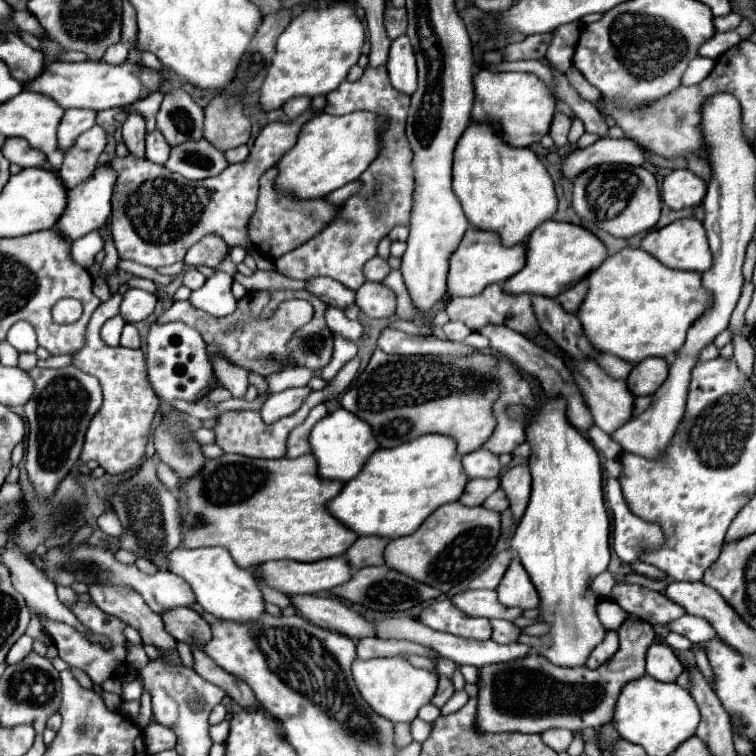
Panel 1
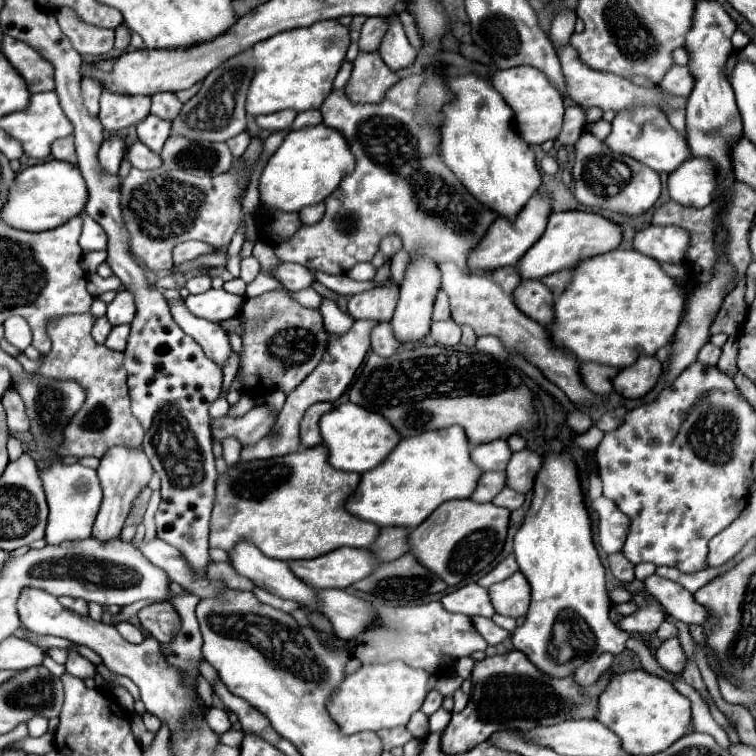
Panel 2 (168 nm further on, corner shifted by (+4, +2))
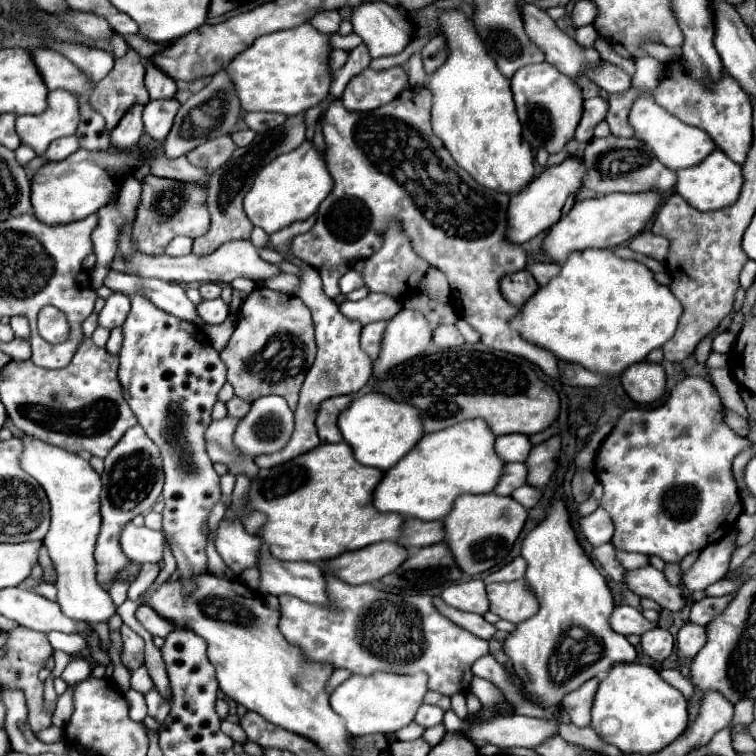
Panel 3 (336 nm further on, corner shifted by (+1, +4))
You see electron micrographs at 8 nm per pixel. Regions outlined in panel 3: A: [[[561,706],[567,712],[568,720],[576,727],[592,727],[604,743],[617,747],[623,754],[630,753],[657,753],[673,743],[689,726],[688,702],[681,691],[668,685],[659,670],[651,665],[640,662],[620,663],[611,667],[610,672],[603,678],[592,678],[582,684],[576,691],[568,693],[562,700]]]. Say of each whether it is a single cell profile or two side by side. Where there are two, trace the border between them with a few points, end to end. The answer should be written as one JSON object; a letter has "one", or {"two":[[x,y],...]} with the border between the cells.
{"A":{"two":[[600,679],[591,702],[590,725]]}}

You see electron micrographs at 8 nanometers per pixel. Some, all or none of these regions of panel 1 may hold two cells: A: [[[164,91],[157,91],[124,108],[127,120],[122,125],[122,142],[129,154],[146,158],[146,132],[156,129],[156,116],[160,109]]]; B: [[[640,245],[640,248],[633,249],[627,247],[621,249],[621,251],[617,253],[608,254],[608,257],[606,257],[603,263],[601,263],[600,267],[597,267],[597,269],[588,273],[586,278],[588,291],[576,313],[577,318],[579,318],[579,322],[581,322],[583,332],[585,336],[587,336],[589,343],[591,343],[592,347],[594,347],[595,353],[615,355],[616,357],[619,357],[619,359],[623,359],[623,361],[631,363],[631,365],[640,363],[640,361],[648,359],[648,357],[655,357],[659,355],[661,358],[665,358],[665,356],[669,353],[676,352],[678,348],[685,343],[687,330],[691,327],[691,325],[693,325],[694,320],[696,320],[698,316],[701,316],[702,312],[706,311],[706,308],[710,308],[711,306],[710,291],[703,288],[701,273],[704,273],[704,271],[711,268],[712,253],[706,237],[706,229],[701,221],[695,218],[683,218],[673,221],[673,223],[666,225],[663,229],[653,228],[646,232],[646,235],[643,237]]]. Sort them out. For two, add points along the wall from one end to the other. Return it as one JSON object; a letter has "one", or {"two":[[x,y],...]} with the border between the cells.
{"A":{"two":[[127,114],[135,112],[144,121],[146,131]]},"B":{"two":[[640,248],[652,254],[670,268],[697,271],[700,274]]}}

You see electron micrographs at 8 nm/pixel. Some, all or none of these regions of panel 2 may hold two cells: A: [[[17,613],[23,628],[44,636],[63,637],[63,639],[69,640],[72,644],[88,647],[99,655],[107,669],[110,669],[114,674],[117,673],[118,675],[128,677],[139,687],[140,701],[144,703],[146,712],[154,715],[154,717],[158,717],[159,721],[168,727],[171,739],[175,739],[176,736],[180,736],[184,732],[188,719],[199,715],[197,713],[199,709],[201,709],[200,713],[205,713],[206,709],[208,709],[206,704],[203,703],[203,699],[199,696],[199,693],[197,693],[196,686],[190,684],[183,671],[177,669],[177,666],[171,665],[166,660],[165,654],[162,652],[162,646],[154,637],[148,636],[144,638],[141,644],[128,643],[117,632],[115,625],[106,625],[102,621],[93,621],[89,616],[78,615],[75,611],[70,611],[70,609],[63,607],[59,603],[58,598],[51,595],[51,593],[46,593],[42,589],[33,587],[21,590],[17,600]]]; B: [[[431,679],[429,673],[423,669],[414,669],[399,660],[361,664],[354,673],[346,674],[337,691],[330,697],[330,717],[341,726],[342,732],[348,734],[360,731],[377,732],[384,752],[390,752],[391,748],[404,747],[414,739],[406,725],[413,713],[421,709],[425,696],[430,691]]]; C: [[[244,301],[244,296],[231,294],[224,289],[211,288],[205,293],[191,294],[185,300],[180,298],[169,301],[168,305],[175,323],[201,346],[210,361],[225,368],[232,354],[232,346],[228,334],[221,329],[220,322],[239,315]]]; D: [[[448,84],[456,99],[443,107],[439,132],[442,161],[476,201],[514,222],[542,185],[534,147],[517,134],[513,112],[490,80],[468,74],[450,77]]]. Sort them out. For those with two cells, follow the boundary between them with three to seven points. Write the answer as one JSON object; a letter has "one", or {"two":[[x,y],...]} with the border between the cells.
{"A":"one","B":{"two":[[405,725],[383,727],[375,731]]},"C":{"two":[[184,300],[184,305],[193,314],[219,324]]},"D":"one"}

